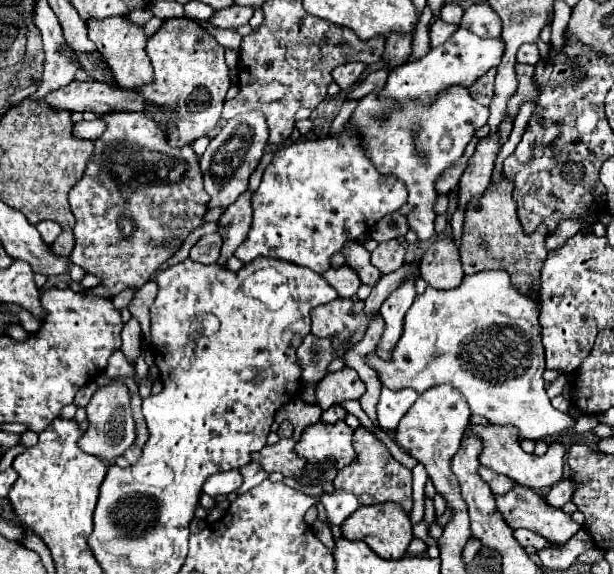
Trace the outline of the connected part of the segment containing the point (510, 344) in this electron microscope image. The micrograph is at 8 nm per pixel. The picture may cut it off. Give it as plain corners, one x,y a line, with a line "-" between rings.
483,270
473,276
465,276
461,286
453,290
427,288
421,296
415,296
415,302
407,310
403,334
391,350
391,358
383,360
377,356
377,350
373,350
365,356
365,360
373,370
377,370
383,386
391,390
409,386
421,394
431,386
451,384
463,394
473,414
485,416
493,424
513,424
519,428
521,438
539,440
547,436
563,436
575,426
575,420
567,412
553,408
545,392
545,354
537,306
531,298
511,286
509,274
503,270

